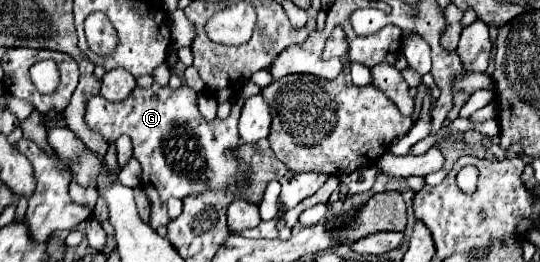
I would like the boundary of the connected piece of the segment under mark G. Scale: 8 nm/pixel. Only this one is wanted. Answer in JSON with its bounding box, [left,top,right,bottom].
[85,84,251,228]

